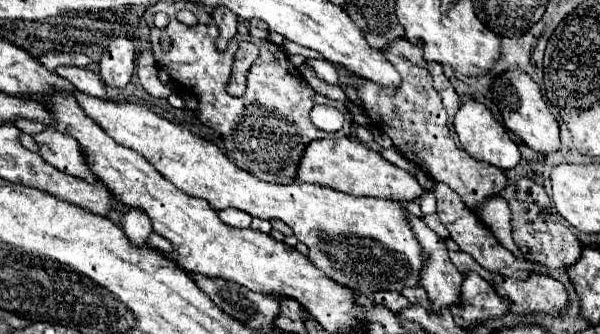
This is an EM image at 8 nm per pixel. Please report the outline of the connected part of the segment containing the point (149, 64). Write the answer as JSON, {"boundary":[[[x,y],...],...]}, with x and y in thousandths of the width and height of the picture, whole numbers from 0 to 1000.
{"boundary":[[[235,150],[228,168],[228,228],[235,257],[258,293],[278,293],[285,281],[285,263],[268,251],[262,234],[262,192],[258,192],[258,168],[255,150]]]}

